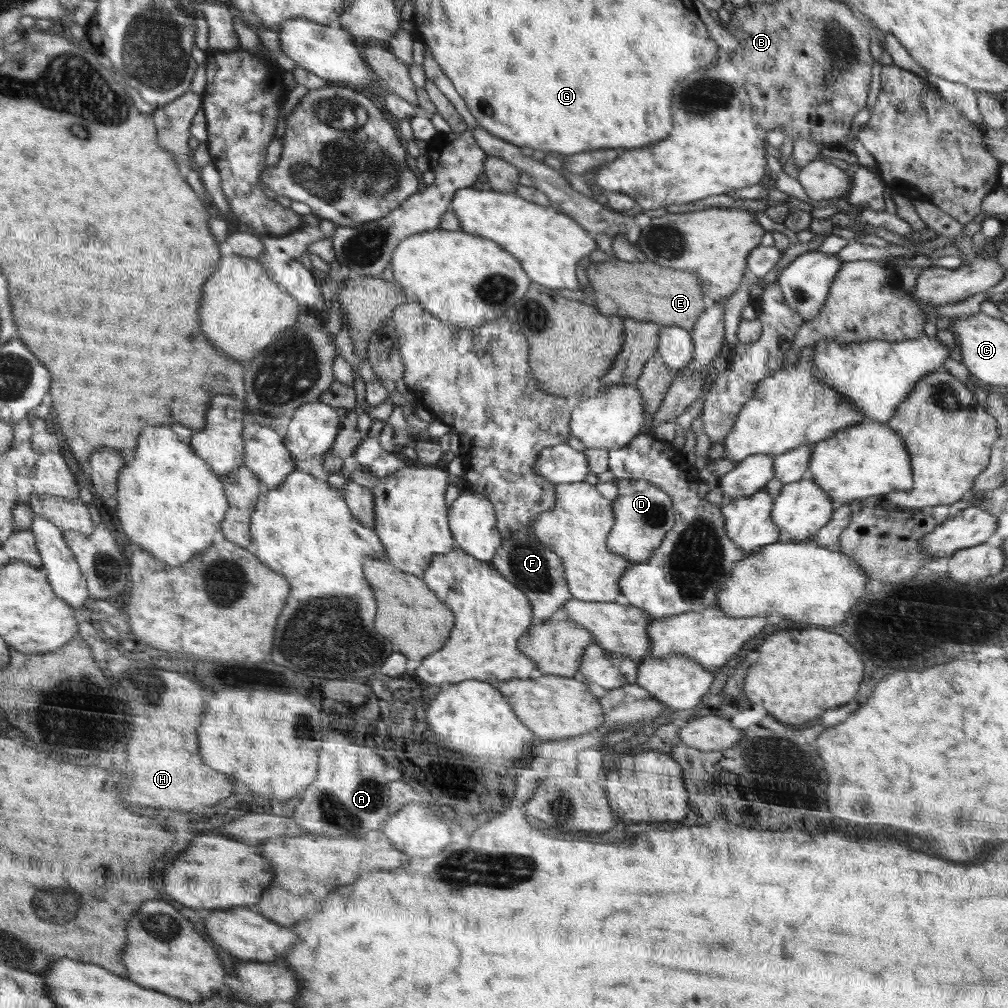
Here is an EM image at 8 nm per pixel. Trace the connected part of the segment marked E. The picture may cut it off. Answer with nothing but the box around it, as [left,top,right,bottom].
[586,259,708,331]

